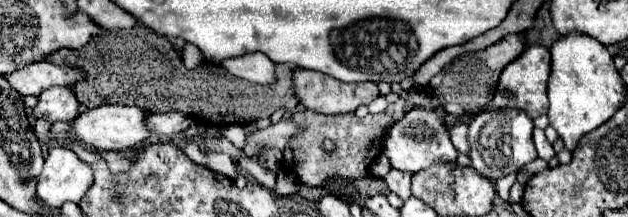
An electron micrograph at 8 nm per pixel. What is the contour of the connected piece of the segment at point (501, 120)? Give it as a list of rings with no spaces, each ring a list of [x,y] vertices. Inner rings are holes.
[[[487,109],[473,117],[469,123],[469,143],[471,143],[471,161],[473,169],[495,181],[509,173],[519,173],[523,165],[537,159],[533,145],[533,119],[519,109]]]

